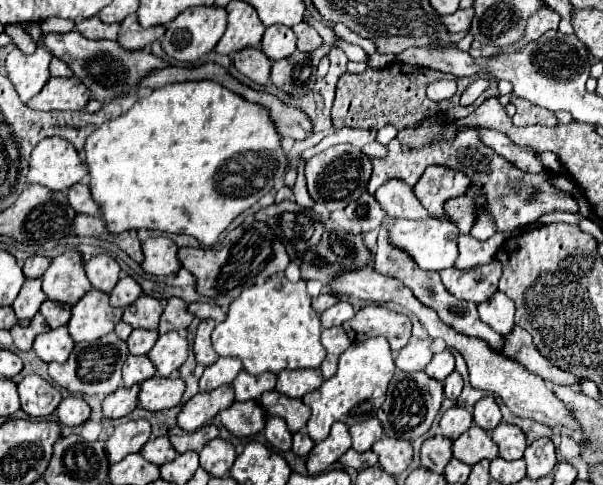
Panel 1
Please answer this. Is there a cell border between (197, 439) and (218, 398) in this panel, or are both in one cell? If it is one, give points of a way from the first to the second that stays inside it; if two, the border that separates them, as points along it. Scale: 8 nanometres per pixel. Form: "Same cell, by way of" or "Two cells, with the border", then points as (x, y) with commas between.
Two cells, with the border (184, 432), (197, 431), (197, 429), (204, 427), (206, 424), (213, 423)

